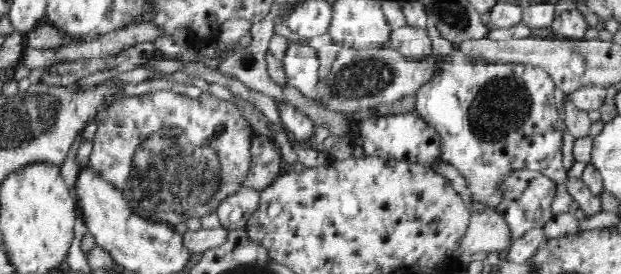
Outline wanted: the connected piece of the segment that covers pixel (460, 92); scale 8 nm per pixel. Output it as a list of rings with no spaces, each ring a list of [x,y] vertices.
[[[429,25],[429,37],[433,41],[433,53],[439,55],[439,72],[419,88],[415,110],[433,127],[443,139],[443,162],[453,165],[465,176],[467,188],[475,202],[483,203],[488,210],[495,210],[500,201],[498,182],[511,169],[527,167],[539,170],[557,183],[553,214],[574,213],[579,203],[564,189],[565,166],[563,166],[563,133],[559,128],[559,116],[555,105],[554,82],[543,69],[530,64],[471,63],[457,46],[441,38],[435,26]]]

